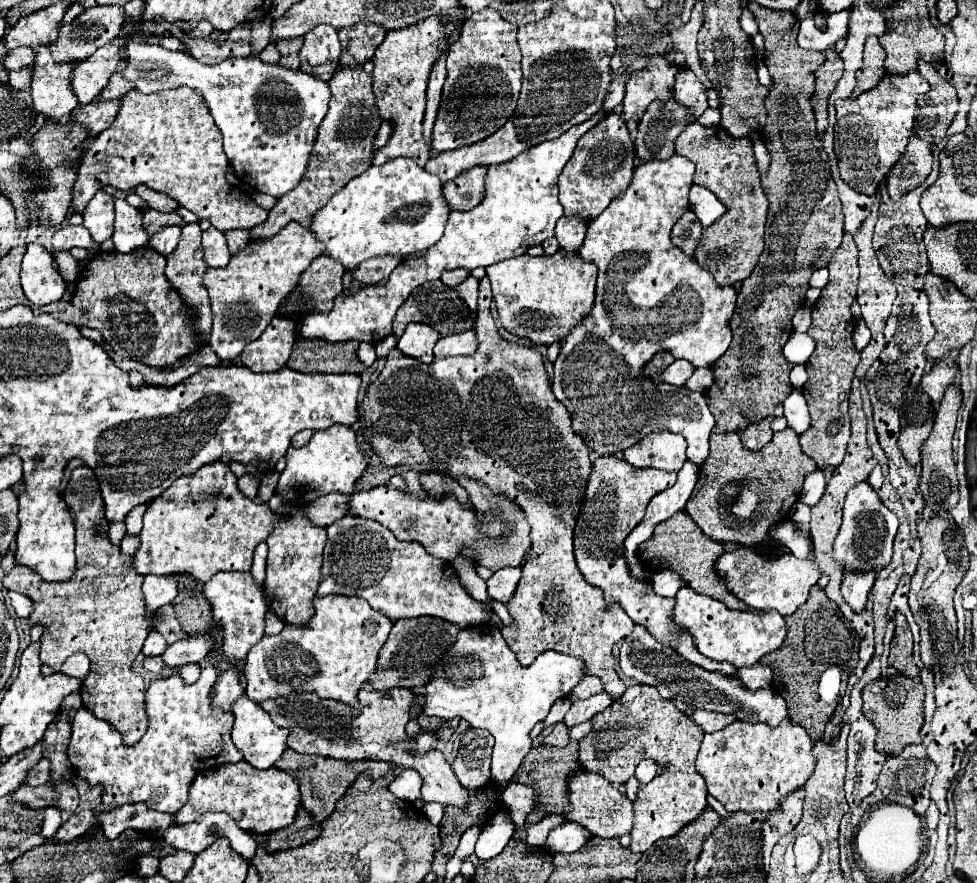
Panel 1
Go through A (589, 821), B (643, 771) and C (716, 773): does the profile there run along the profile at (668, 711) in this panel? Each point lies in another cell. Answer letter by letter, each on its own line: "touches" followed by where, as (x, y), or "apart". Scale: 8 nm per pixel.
A: touches (633, 818)
B: touches (657, 774)
C: touches (696, 767)

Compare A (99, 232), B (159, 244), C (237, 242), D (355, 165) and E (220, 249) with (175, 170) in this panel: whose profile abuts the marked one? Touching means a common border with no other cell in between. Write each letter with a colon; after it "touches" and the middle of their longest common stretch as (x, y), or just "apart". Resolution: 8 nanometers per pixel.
A: touches (90, 200)
B: apart
C: touches (236, 229)
D: touches (261, 222)
E: touches (218, 229)

